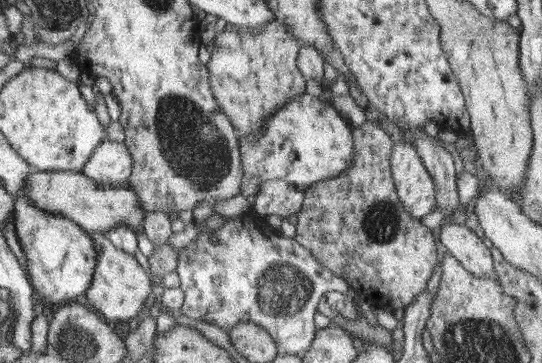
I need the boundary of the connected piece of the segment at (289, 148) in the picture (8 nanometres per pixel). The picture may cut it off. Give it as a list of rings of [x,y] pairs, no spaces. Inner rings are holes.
[[[303,93],[301,97],[293,99],[285,107],[281,107],[275,115],[269,115],[261,139],[239,137],[239,141],[245,180],[253,176],[258,177],[260,183],[272,179],[282,179],[304,190],[311,187],[313,183],[339,177],[343,171],[347,171],[351,167],[351,163],[355,159],[355,140],[351,125],[345,121],[335,106],[323,99],[321,95],[314,97]]]

